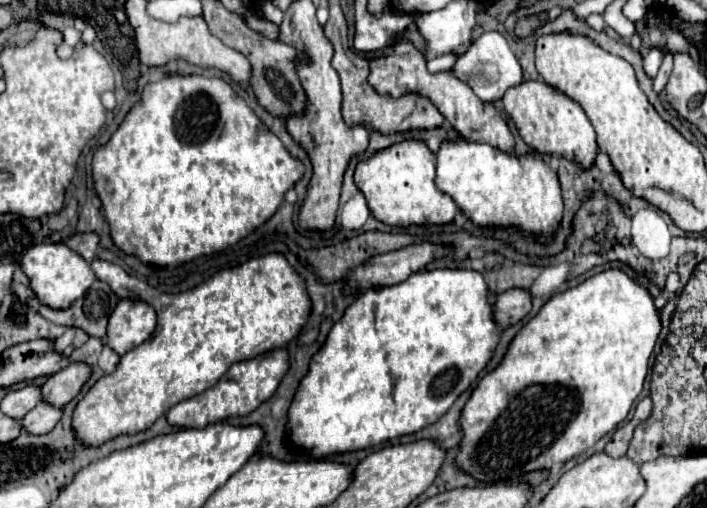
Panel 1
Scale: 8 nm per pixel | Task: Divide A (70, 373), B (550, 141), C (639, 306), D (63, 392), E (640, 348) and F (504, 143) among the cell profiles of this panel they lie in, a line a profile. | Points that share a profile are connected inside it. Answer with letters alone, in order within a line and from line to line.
A D
B
C E
F

